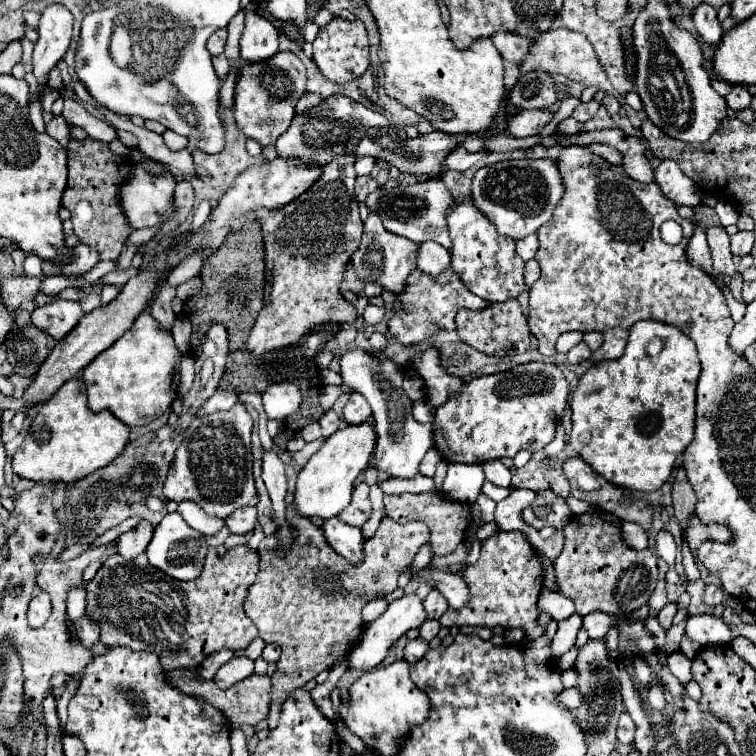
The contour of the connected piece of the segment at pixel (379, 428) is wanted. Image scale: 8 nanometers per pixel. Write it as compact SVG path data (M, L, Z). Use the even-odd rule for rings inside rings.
M349 349L341 355L341 377L343 383L339 387L325 385L319 392L319 403L327 411L331 409L333 401L343 391L357 391L361 393L375 417L375 431L377 431L377 447L373 453L375 469L381 473L387 473L391 479L413 479L419 475L419 463L423 455L433 445L433 425L431 423L417 423L411 415L411 401L405 395L401 383L403 383L403 371L389 359L373 359L363 349Z

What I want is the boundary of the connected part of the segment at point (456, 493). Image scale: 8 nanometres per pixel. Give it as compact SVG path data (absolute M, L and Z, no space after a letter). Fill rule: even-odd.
M450 463L439 493L451 501L473 503L481 493L483 481L482 464Z

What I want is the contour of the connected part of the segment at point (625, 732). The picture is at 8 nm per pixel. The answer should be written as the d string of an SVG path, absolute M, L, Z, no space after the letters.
M623 713L621 719L619 719L619 727L617 727L617 739L623 745L631 745L633 743L633 735L635 735L635 723L631 721L631 717L627 713Z

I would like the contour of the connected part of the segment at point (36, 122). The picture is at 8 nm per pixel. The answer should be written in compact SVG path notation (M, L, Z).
M33 101L29 105L29 117L31 117L31 123L37 131L45 131L45 123L43 123L43 115L41 115L41 103L39 101Z

